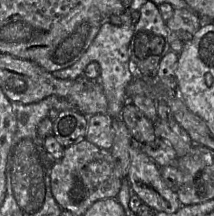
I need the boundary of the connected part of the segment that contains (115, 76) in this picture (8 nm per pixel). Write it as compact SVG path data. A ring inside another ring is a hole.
M110 19L104 20L99 32L93 40L90 47L82 57L72 66L61 69L53 73L56 78L63 80L75 80L83 77L86 66L91 62L98 63L100 67L98 81L106 95L108 101L108 111L112 118L117 119L128 98L126 96L126 87L135 79L136 72L130 62L129 43L133 35L133 26L128 24L113 25Z

